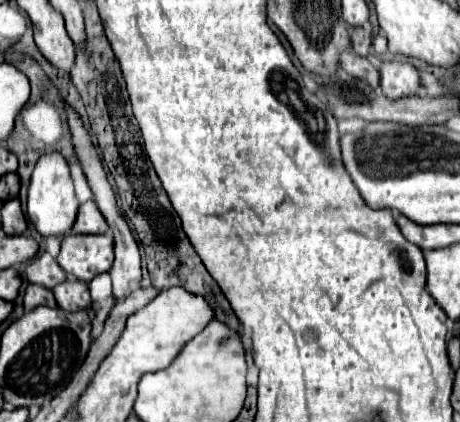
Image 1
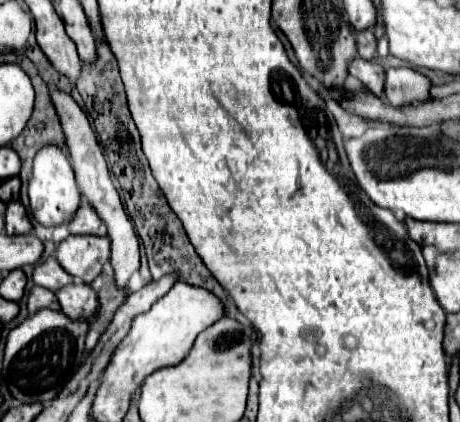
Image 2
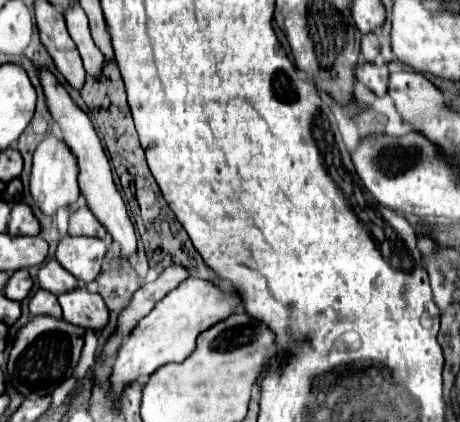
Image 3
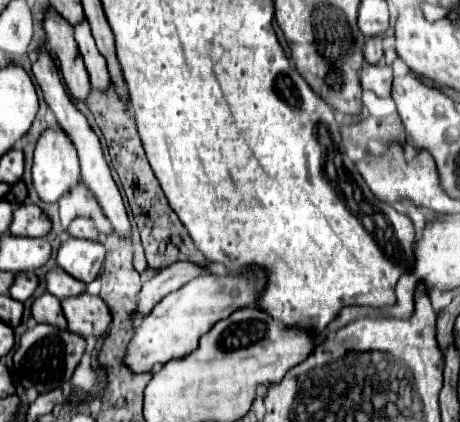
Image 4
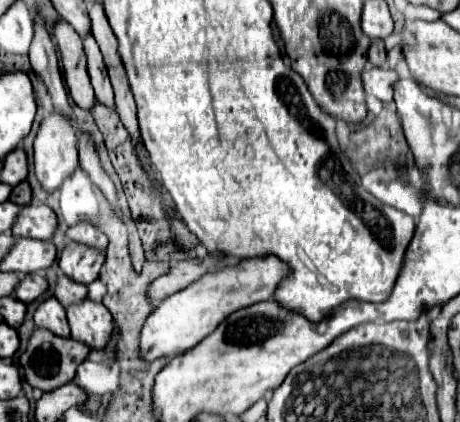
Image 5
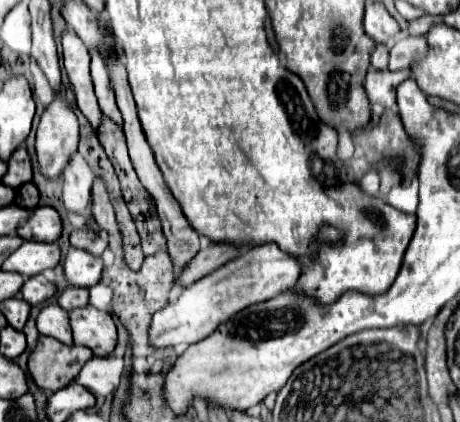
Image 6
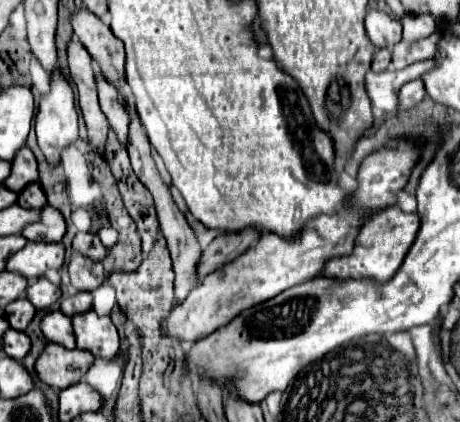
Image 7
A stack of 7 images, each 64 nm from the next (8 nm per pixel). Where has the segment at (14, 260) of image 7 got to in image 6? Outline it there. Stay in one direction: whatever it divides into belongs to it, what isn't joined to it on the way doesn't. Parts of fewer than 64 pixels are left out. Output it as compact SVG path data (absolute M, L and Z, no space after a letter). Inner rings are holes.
M24 240L22 246L6 258L6 262L2 264L2 270L18 272L30 278L46 268L54 268L58 260L60 260L60 248L56 242L46 244L46 242Z

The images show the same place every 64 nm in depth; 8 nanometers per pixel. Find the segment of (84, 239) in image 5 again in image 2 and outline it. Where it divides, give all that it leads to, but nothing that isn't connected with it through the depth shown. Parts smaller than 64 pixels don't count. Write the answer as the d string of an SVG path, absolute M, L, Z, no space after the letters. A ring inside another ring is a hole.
M82 202L72 218L72 224L68 224L68 230L70 230L70 234L98 234L102 230L102 224L104 222L96 214L92 204Z

